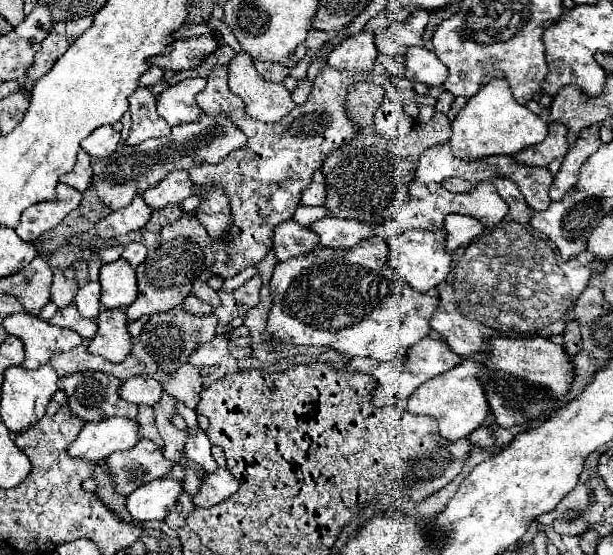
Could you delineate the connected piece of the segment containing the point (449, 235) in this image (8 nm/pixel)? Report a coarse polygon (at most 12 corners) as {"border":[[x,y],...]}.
{"border":[[448,216],[446,248],[470,244],[484,230],[472,216]]}

